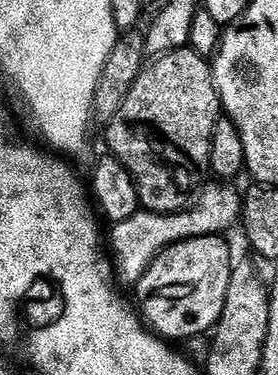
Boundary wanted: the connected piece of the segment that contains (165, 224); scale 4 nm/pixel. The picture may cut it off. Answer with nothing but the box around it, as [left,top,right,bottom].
[112,186,241,282]

